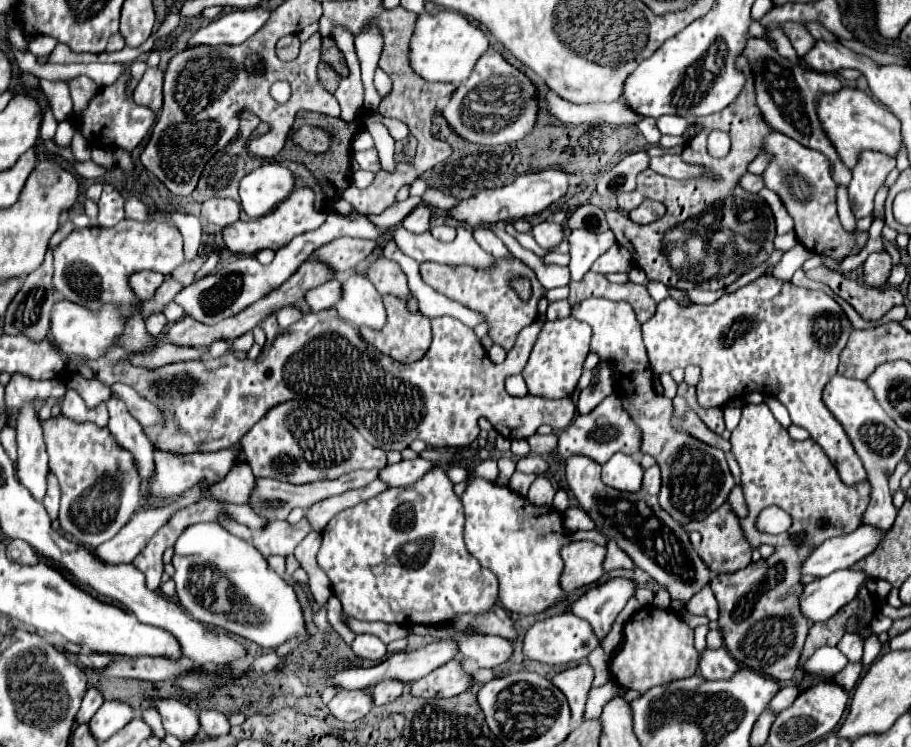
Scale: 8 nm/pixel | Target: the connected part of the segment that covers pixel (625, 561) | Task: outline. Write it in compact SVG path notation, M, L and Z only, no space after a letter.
M612 539L608 543L608 555L606 555L606 561L604 561L604 567L606 571L612 571L612 569L634 569L634 561L616 545L616 541Z

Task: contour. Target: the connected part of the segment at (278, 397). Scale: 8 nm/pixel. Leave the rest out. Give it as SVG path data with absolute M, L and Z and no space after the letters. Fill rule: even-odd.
M326 309L316 313L306 313L298 323L294 323L288 331L268 331L268 341L254 361L238 361L232 355L224 355L220 359L206 359L206 361L182 361L170 363L158 369L144 369L144 367L130 367L130 363L118 363L122 359L120 351L110 351L106 359L98 363L90 363L96 377L108 387L114 383L126 383L138 391L144 399L156 403L162 411L164 423L144 429L146 437L154 445L154 449L170 451L170 453L196 453L196 451L222 451L234 447L272 407L290 401L290 399L314 399L320 405L336 409L344 415L354 427L378 449L382 451L404 451L414 439L422 437L426 445L432 447L470 447L478 437L478 419L486 417L492 427L506 439L526 439L536 433L540 425L550 425L552 429L560 431L570 425L574 419L574 403L570 397L566 399L544 399L544 397L512 397L504 389L504 377L522 373L526 359L530 355L530 347L534 345L534 335L538 335L540 321L534 321L530 327L522 329L514 349L508 353L502 365L494 365L480 339L474 335L470 327L454 317L436 317L432 321L432 345L426 355L410 365L398 363L380 351L374 351L370 343L366 343L352 323L346 323L338 317L336 311ZM224 439L224 445L204 445L208 441Z

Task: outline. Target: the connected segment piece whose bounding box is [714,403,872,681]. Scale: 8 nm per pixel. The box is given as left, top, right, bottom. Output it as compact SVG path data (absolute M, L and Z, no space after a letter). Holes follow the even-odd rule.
M766 403L744 405L740 425L732 431L730 443L742 471L740 487L748 505L746 519L740 519L744 537L752 549L768 543L778 551L768 559L750 563L746 571L714 577L714 595L720 605L718 623L726 649L742 667L762 671L774 681L788 681L790 671L798 665L808 635L808 623L798 615L798 607L794 607L794 595L802 591L798 583L798 563L806 559L808 551L818 547L818 543L860 525L872 487L868 479L854 485L842 483L822 447L812 439L794 441L774 419ZM768 505L778 505L790 513L792 527L786 533L756 533L756 517Z

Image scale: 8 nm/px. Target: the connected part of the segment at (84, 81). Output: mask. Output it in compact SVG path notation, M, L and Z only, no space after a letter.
M86 75L74 77L74 79L68 83L68 87L70 87L70 93L72 93L72 101L74 101L74 113L82 111L82 109L88 105L88 101L90 101L90 99L96 95L96 91L98 91L98 85L96 85L90 77L86 77Z

